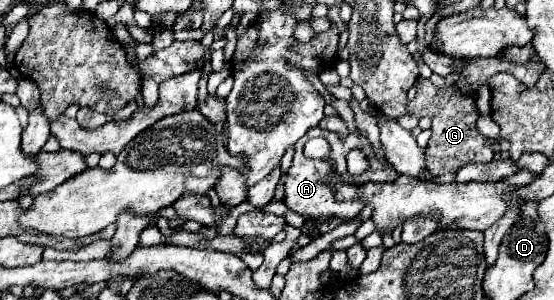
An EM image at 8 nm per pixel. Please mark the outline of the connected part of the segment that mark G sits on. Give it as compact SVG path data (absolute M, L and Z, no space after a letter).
M419 79L415 83L417 95L413 101L409 101L407 111L409 115L433 117L433 135L429 139L427 147L427 169L431 175L443 175L443 173L455 173L459 167L475 161L475 163L489 163L493 159L493 149L487 143L487 139L477 131L475 121L479 117L479 109L475 107L473 97L465 97L455 89L455 85L435 87L429 79Z

